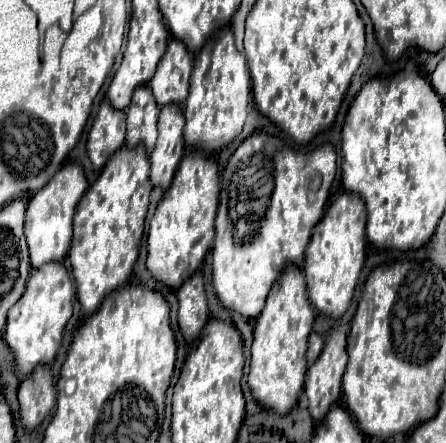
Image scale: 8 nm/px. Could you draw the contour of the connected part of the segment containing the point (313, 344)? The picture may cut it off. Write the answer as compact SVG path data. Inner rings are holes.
M312 332L310 338L308 338L308 354L306 354L308 364L314 364L314 360L318 358L318 354L320 354L320 350L322 350L322 344L324 344L324 338Z

